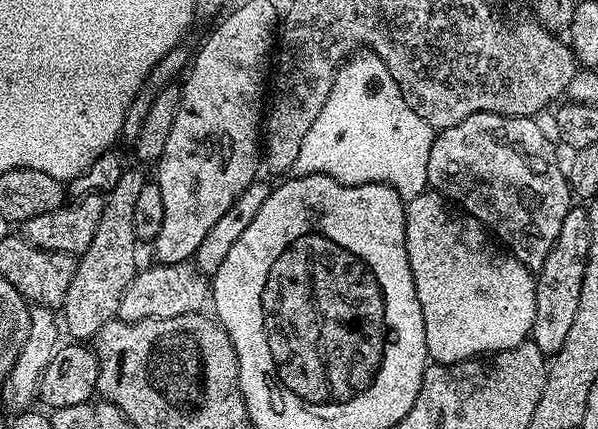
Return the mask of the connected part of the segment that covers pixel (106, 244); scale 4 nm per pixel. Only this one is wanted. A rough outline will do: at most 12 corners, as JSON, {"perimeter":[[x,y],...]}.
{"perimeter":[[128,167],[106,193],[61,309],[72,341],[116,319],[135,276],[133,206]]}

